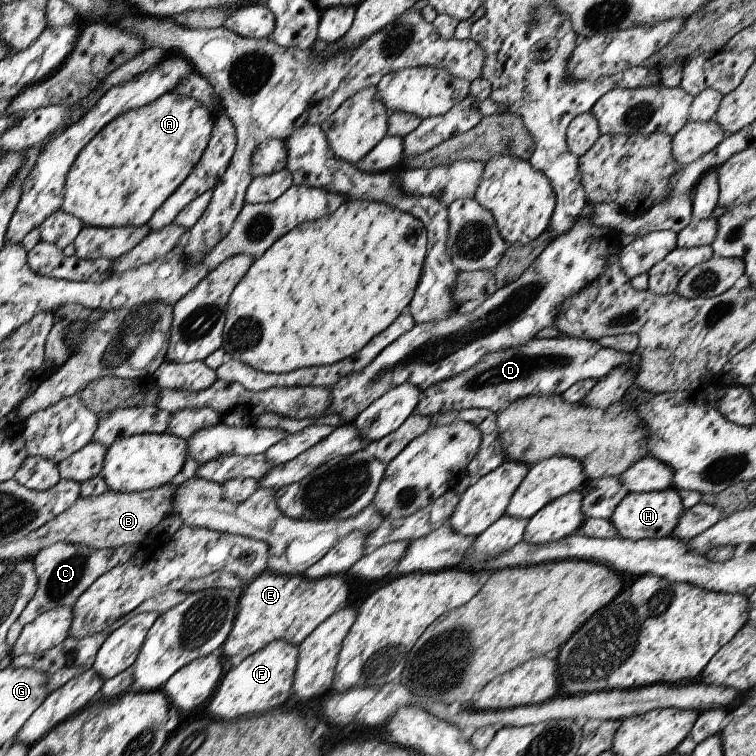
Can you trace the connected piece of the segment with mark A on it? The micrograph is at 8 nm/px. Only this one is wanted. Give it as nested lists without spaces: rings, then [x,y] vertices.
[[[174,92],[117,116],[87,142],[72,163],[61,209],[79,218],[86,227],[146,225],[205,154],[213,119],[195,98]]]

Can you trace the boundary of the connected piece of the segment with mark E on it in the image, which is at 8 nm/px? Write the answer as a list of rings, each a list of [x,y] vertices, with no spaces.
[[[268,570],[246,584],[238,601],[237,617],[222,645],[223,655],[232,658],[232,666],[275,640],[299,645],[319,624],[338,609],[348,598],[346,575],[330,575],[309,579],[304,575],[281,575]]]

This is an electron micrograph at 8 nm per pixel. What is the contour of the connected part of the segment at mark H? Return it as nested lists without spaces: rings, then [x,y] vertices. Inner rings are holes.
[[[674,487],[647,493],[629,492],[614,509],[609,520],[623,539],[632,539],[633,541],[645,538],[661,539],[671,536],[684,509],[681,496]]]

